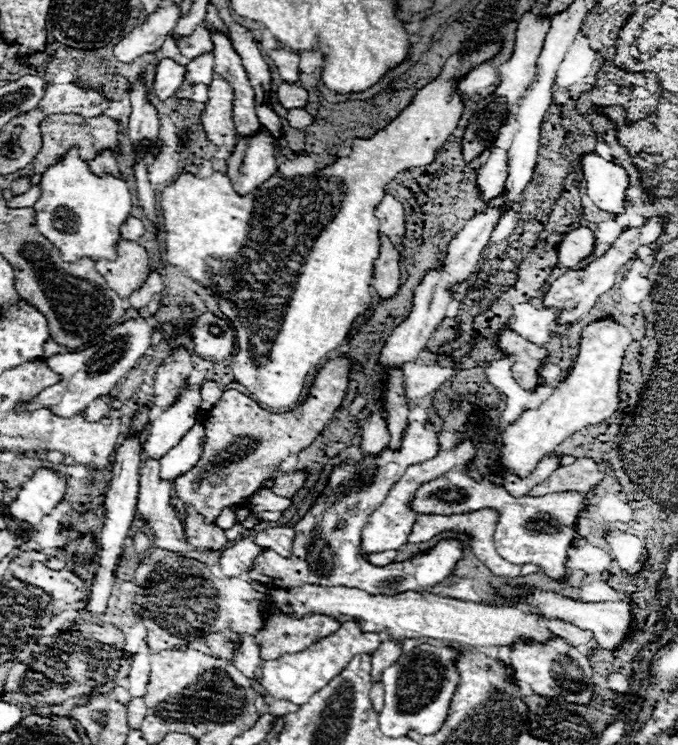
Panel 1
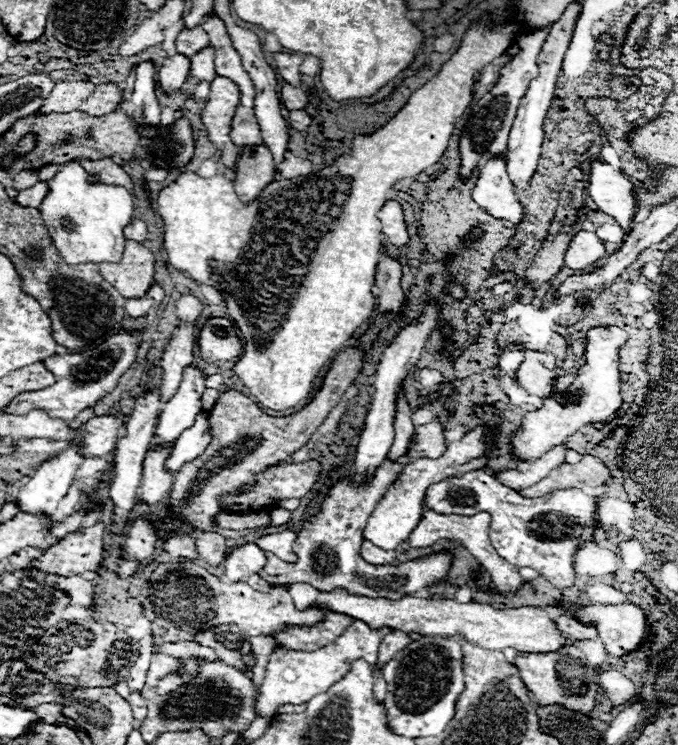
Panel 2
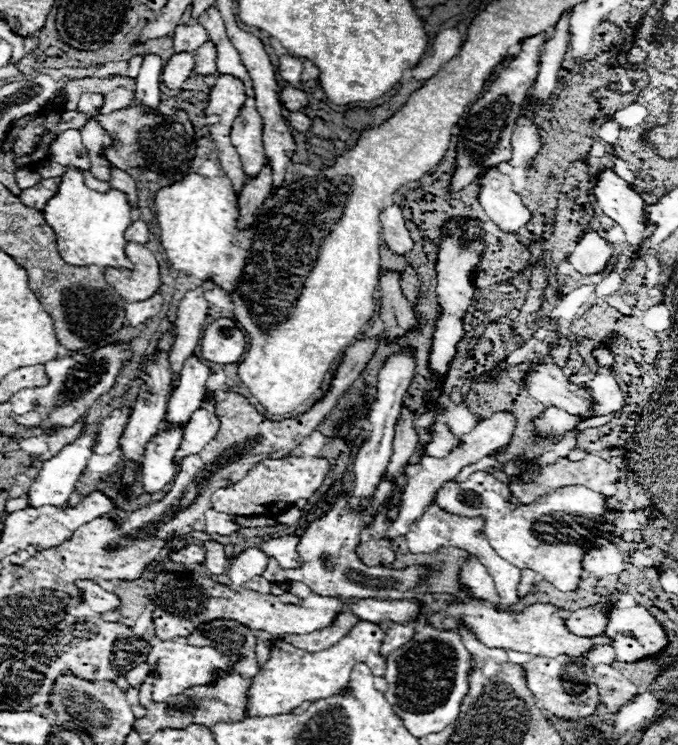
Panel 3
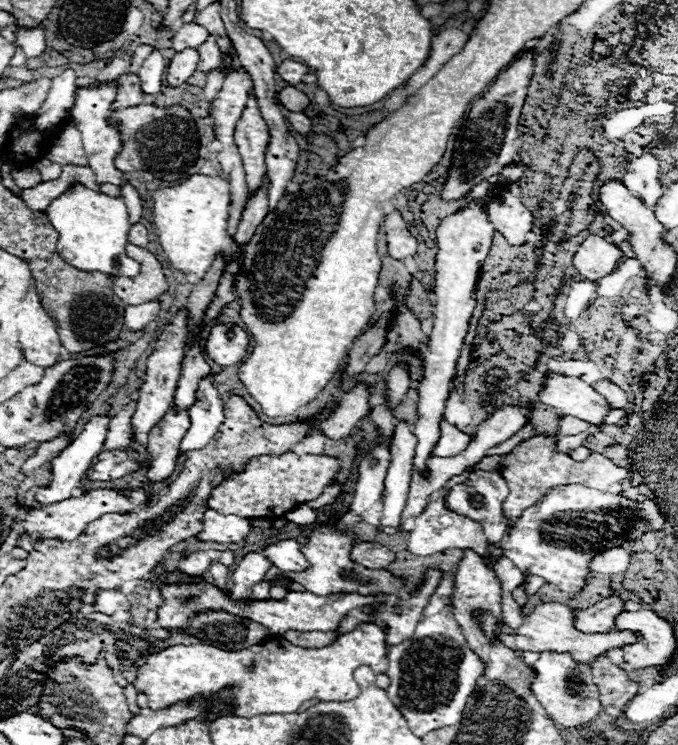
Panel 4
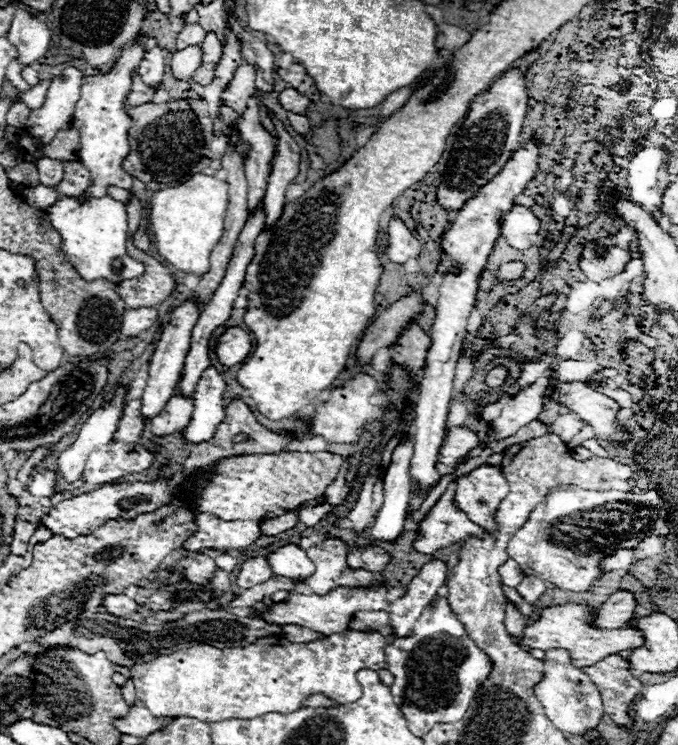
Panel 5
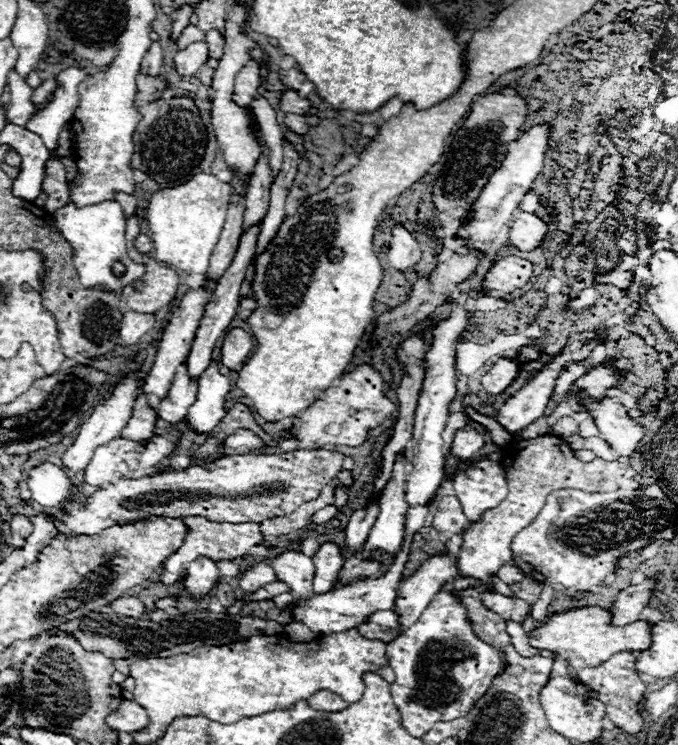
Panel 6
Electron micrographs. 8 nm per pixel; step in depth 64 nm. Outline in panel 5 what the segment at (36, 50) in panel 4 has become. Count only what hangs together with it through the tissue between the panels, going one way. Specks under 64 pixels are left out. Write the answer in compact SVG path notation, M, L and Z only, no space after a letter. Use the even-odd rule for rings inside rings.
M18 6L14 14L14 22L8 32L8 40L18 48L20 64L30 66L32 62L36 62L48 52L50 30L44 22L38 20L38 16Z

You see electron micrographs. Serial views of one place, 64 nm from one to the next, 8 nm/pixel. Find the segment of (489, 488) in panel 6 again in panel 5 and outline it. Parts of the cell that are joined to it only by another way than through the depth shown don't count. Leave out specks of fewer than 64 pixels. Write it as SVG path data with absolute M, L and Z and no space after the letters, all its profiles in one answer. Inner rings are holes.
M484 464L458 478L454 504L486 532L494 532L494 514L504 500L504 494L508 494L508 484L502 474L502 468Z

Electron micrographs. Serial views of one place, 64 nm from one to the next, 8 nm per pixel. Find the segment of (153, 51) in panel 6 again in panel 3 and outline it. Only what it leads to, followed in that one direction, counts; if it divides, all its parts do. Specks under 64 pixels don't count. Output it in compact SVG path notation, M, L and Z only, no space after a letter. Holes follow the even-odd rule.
M148 54L140 66L140 74L136 78L136 100L140 106L146 106L158 112L160 102L160 74L164 62L156 54Z

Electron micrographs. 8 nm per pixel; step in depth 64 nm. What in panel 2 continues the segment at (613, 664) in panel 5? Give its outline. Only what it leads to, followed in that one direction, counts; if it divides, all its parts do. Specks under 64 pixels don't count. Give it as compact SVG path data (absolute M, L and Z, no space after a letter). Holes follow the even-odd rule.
M610 670L610 672L600 672L600 684L606 690L608 698L612 700L614 706L624 704L626 700L630 700L636 694L634 684L620 672Z

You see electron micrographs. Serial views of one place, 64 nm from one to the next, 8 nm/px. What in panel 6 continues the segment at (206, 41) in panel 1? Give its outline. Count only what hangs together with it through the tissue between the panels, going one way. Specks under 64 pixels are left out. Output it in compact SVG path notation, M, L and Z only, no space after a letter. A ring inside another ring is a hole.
M188 24L188 26L182 30L180 38L176 40L176 46L178 46L178 50L184 50L186 46L190 46L190 44L194 44L194 42L200 42L200 40L204 40L204 32L202 32L198 26Z

